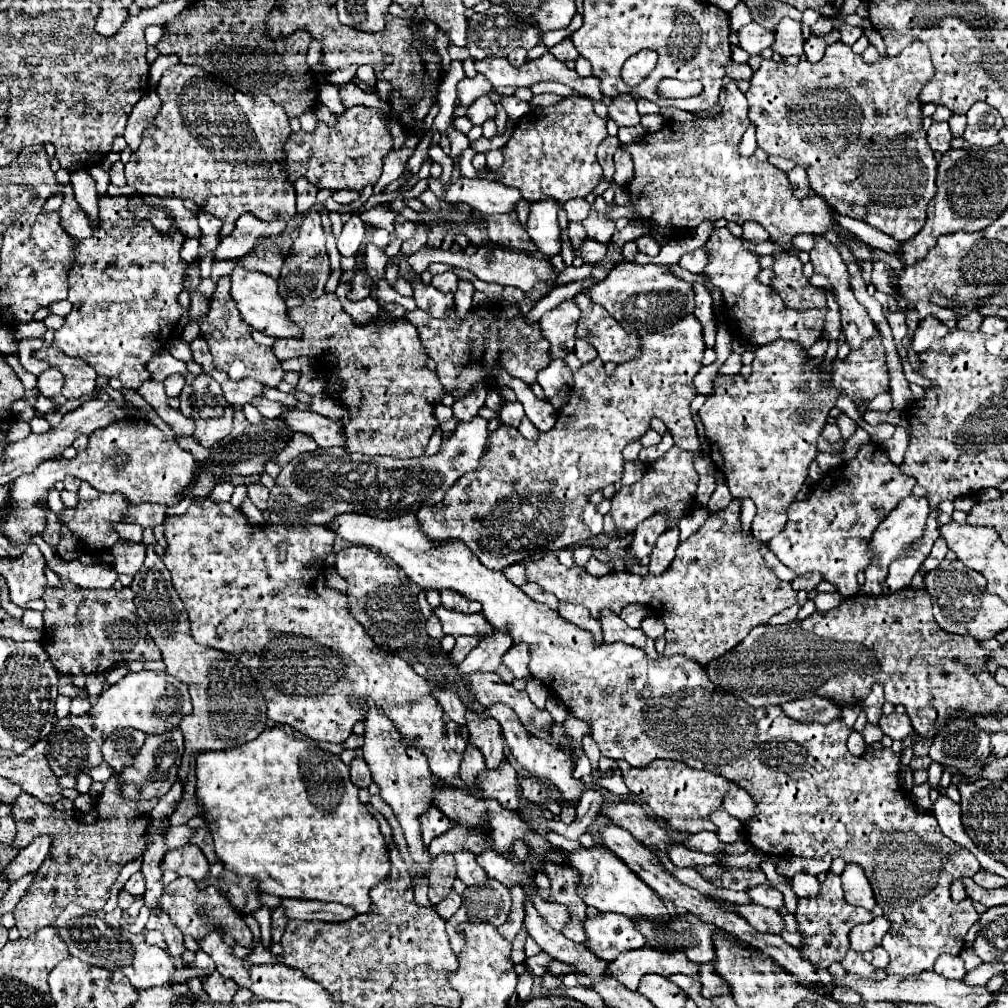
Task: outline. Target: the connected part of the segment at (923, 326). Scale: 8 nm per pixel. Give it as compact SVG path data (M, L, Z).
M927 316L925 320L919 322L919 327L915 330L913 350L915 352L927 350L933 342L943 338L948 332L948 327L939 318Z

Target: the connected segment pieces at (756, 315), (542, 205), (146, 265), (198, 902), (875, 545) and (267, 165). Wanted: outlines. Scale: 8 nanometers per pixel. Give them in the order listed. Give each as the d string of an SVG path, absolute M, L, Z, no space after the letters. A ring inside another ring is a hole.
M719 228L709 236L707 248L711 250L711 258L705 268L705 274L711 278L713 286L721 290L723 316L737 336L745 338L753 346L763 346L767 342L773 342L775 338L783 338L797 342L805 350L809 350L817 340L823 338L827 308L815 308L815 310L785 308L781 296L777 296L777 292L771 286L765 286L757 280L757 274L761 272L759 264L761 256L747 250L741 238L733 236L727 228ZM745 324L753 324L755 328L751 328L751 332L745 334Z
M541 200L537 204L531 204L527 232L537 250L545 256L555 256L561 252L561 228L557 222L557 208L559 206L555 200Z
M125 196L99 198L99 228L93 230L91 238L79 242L81 248L69 274L69 302L73 304L73 310L65 318L65 324L55 332L53 346L67 356L85 360L107 378L119 378L123 388L139 390L139 386L151 378L147 370L149 360L161 350L153 348L153 336L157 336L157 332L171 332L183 314L177 294L183 290L183 274L187 268L187 262L179 256L185 236L181 236L179 230L161 234L155 228L125 222L133 222L133 212L127 210ZM139 348L145 352L143 356L137 356Z
M177 878L175 882L171 882L165 888L163 896L159 898L159 906L169 914L171 922L183 934L187 934L187 936L201 938L201 936L207 936L213 930L223 930L225 934L229 934L229 936L235 938L235 944L245 946L245 948L251 948L253 946L253 934L245 926L241 914L235 912L235 908L231 908L231 904L215 890L215 886L209 886L205 890L199 890L193 880L189 880L189 878ZM199 910L205 910L205 914L199 914ZM217 924L219 924L219 928L217 928Z
M909 496L905 498L875 530L871 542L869 542L869 550L873 552L873 558L869 562L869 568L865 568L865 584L861 586L861 592L865 594L881 594L881 586L883 586L883 580L887 576L887 568L889 564L897 558L897 556L905 556L905 550L909 550L923 534L923 528L925 528L925 520L927 520L927 512L929 512L929 504L925 498L915 498L915 496Z
M181 62L161 76L155 92L163 106L145 128L139 150L135 150L125 164L125 178L131 188L161 198L191 198L201 210L223 222L235 222L243 212L251 212L259 220L287 222L293 218L295 188L279 164L283 142L291 134L283 106L275 104L269 96L247 96L223 80L217 80L217 76L209 76L203 68Z

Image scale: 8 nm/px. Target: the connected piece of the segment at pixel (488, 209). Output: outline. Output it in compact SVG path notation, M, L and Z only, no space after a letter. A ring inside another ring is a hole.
M461 176L457 180L449 180L447 186L439 178L429 178L429 188L437 194L437 198L447 202L467 202L485 216L517 212L517 206L523 200L517 188L509 188L501 182L485 178L471 180Z

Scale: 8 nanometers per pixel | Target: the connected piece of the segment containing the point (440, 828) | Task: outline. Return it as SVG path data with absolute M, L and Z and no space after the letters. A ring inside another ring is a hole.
M431 806L421 818L423 842L429 844L435 836L439 836L441 832L447 832L451 826L453 824L449 824L449 820L445 820L445 816L441 816L441 810L437 806Z

